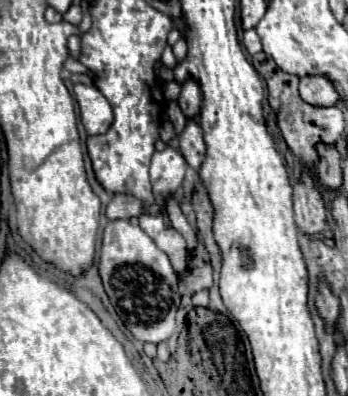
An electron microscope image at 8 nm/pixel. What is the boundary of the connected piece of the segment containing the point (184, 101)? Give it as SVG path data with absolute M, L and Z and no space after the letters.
M187 77L181 83L181 95L179 95L179 105L187 117L193 117L201 109L201 89L199 83L193 77Z

